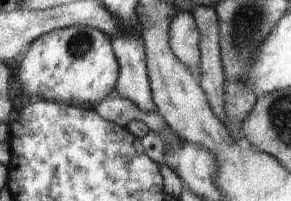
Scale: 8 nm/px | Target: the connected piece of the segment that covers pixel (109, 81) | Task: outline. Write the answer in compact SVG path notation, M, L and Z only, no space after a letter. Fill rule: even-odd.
M73 25L53 31L33 40L20 59L18 79L23 91L41 100L61 106L77 107L78 102L93 109L103 100L115 95L119 64L111 39L99 29Z

